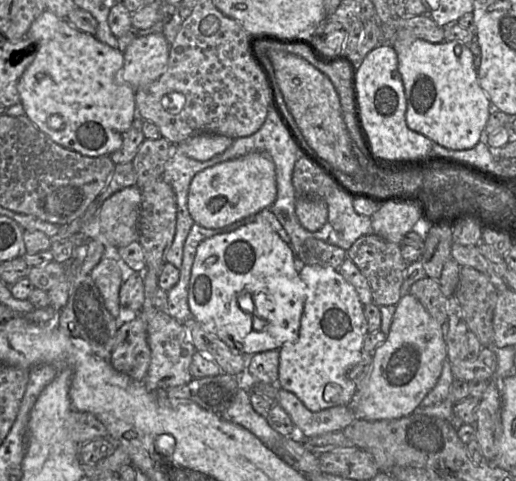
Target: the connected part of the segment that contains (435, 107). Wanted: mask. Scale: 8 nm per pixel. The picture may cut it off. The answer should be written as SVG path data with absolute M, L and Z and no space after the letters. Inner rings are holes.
M397 29L392 47L398 56L398 70L407 100L408 128L447 149L467 150L476 146L490 116L491 101L479 84L474 55L470 48L460 41L430 43L404 29Z

